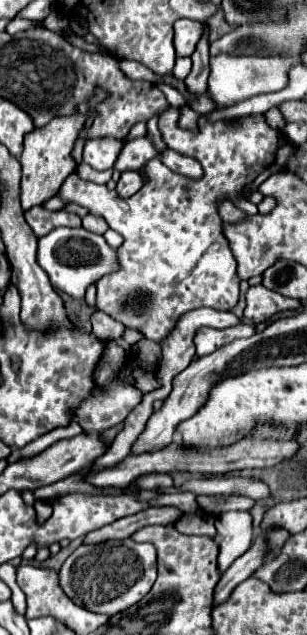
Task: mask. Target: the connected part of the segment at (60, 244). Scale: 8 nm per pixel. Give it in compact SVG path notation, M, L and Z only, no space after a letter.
M57 227L49 235L39 239L39 253L37 263L47 271L51 285L73 299L83 299L89 285L97 283L107 273L119 269L117 249L111 247L103 235L89 233L85 229L71 229L71 227Z

